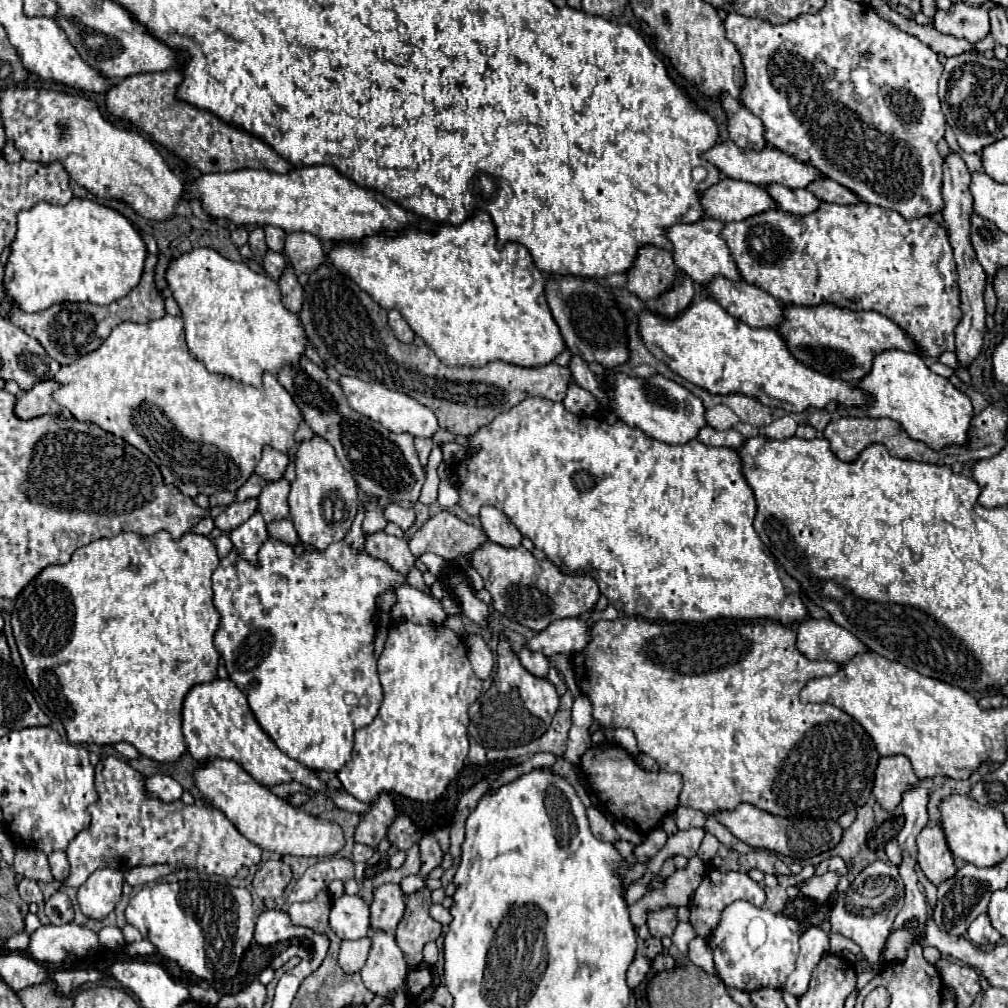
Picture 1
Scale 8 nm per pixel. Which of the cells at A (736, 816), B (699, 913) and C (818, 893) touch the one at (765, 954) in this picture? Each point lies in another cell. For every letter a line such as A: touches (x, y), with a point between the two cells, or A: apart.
A: apart
B: touches (729, 904)
C: apart

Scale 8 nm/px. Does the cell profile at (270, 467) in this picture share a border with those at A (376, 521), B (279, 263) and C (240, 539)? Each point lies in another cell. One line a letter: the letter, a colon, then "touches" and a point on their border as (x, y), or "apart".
A: apart
B: apart
C: apart

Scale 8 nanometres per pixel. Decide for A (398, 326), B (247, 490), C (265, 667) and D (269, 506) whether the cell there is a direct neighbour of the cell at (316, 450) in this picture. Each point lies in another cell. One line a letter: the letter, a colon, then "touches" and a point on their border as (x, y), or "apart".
A: apart
B: apart
C: touches (329, 544)
D: touches (287, 501)

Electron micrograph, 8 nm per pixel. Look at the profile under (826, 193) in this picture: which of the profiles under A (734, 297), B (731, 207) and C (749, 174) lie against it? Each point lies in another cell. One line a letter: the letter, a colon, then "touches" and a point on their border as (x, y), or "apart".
A: apart
B: apart
C: touches (814, 180)

